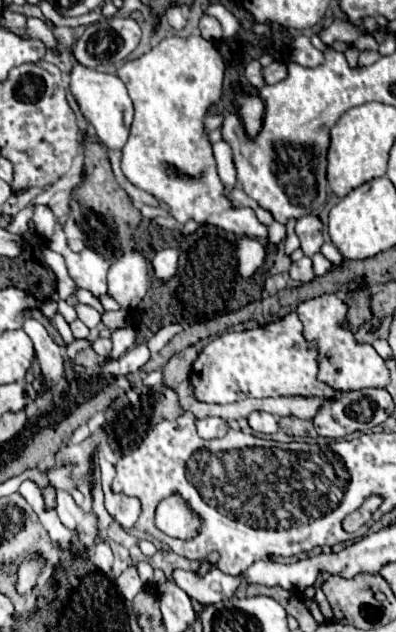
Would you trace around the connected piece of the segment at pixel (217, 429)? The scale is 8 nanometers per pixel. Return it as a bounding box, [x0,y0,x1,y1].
[196,417,228,439]

